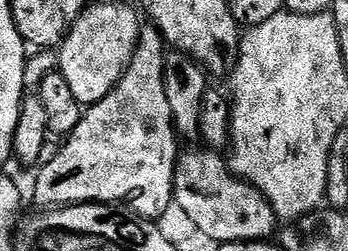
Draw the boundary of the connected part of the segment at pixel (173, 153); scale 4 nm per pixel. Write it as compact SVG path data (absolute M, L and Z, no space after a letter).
M143 28L138 34L132 59L114 90L83 112L80 123L76 123L69 137L61 142L62 150L37 170L39 173L34 181L34 197L42 204L39 206L61 207L127 201L135 209L133 212L142 219L159 219L158 217L164 216L172 209L174 168L178 166L180 138L174 131L172 107L168 107L168 94L164 91L164 67L167 56L168 46L157 29Z

